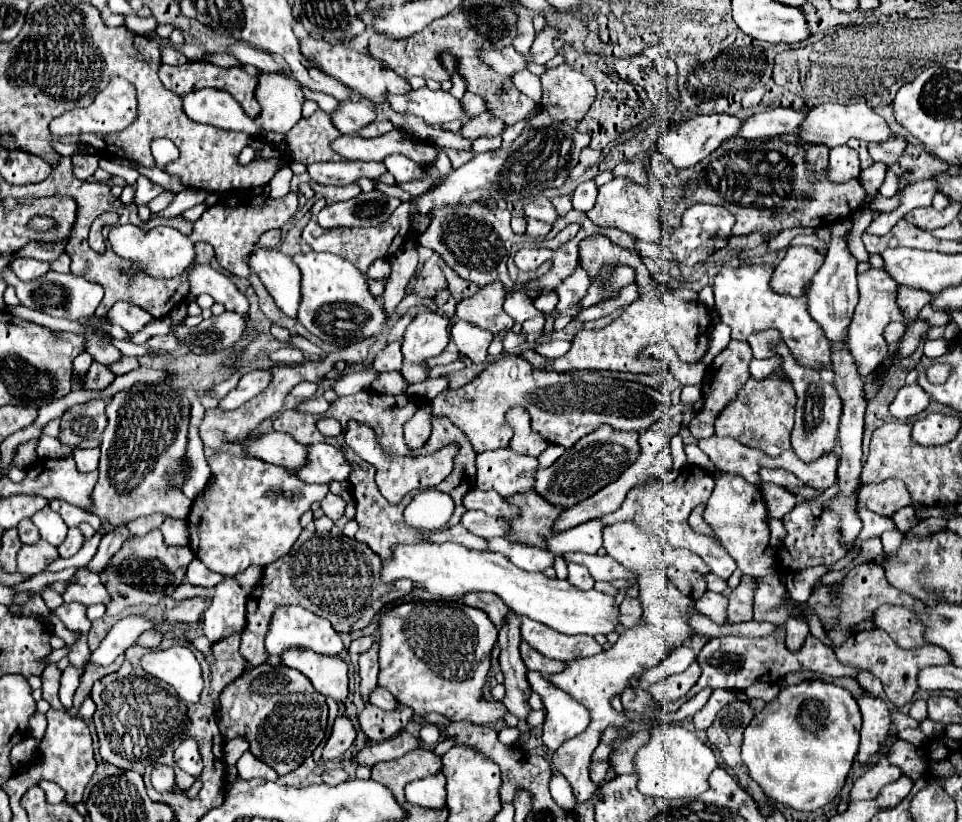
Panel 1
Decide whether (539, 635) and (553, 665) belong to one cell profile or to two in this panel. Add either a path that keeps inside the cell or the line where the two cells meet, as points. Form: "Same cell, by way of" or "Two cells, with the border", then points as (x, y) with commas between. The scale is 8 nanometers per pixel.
Two cells, with the border (521, 639), (524, 639), (525, 643), (530, 644), (532, 648), (535, 648), (546, 658), (564, 662)

